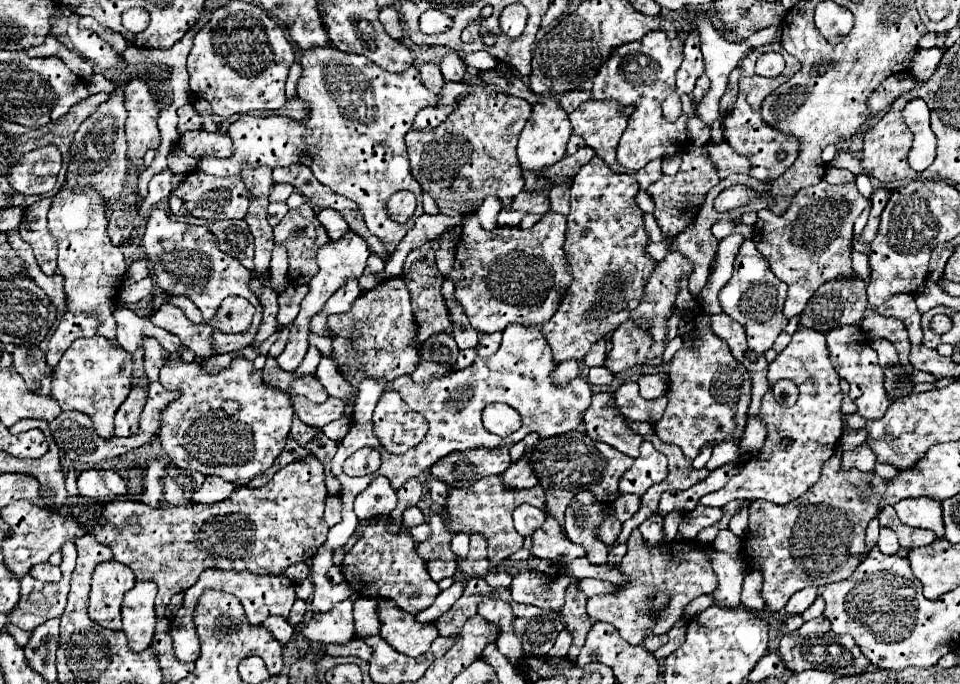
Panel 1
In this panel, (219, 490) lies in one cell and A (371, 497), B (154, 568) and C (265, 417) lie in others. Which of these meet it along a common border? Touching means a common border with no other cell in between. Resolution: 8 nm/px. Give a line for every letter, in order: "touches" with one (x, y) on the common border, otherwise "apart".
A: apart
B: touches (217, 501)
C: touches (223, 478)

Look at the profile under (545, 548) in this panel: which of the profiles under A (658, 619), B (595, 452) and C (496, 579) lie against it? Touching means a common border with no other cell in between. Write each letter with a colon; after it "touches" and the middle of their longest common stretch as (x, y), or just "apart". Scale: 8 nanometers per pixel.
A: apart
B: touches (556, 519)
C: apart

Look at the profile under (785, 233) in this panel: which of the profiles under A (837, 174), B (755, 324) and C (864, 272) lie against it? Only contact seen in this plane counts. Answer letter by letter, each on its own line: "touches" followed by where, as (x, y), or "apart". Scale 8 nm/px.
A: touches (837, 184)
B: touches (774, 275)
C: touches (851, 262)

